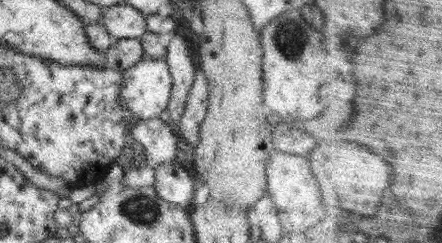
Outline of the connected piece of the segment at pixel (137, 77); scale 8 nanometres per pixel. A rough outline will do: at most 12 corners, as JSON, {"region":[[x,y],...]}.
{"region":[[144,58],[121,74],[121,103],[137,120],[157,118],[172,98],[164,61]]}

